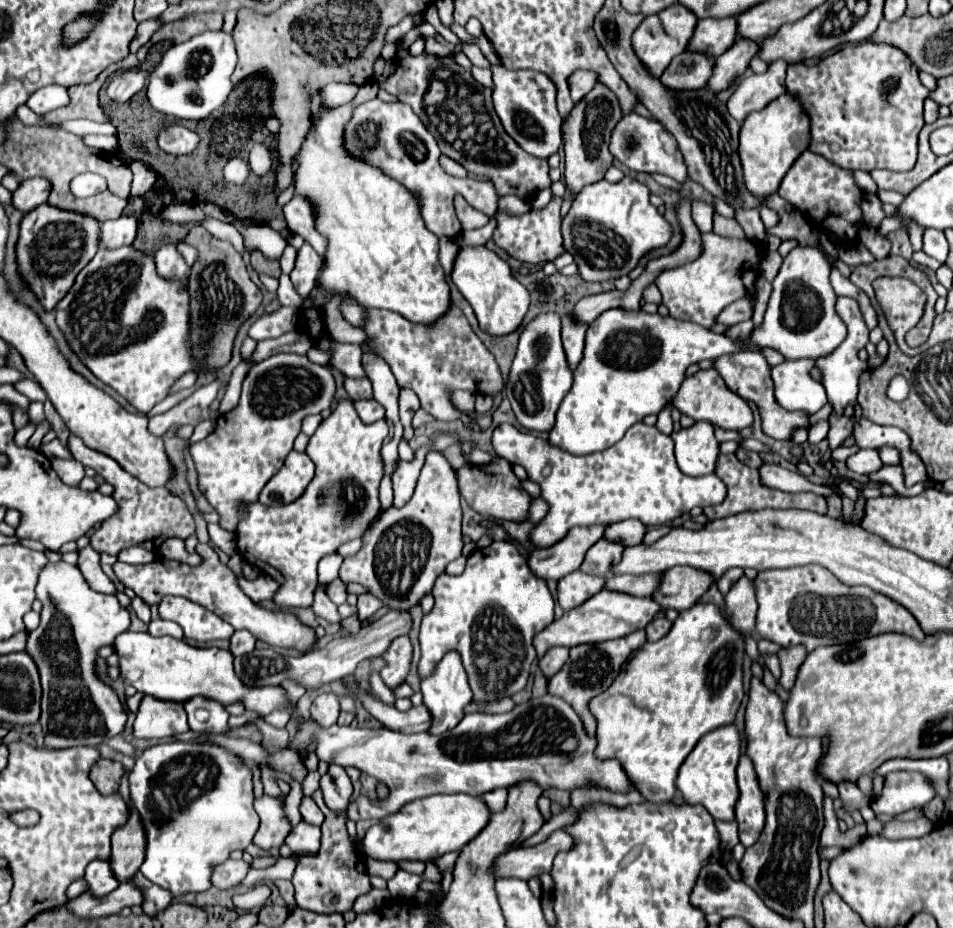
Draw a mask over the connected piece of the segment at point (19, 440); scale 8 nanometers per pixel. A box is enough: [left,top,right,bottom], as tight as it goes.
[14,422,36,446]

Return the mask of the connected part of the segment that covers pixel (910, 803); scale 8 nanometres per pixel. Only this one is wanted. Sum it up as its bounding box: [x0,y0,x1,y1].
[873,772,935,814]

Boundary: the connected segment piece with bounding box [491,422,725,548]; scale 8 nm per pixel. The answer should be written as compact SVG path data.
M643 422L633 424L625 432L625 436L611 448L599 454L587 454L587 456L569 454L559 446L549 444L549 440L517 430L513 424L499 424L493 430L491 444L497 456L507 458L511 464L521 464L527 470L529 480L539 484L541 498L549 504L547 516L529 532L529 544L535 548L547 548L563 540L563 536L567 536L567 532L575 526L597 526L597 524L609 526L615 522L635 518L635 520L641 520L647 528L653 528L653 526L667 524L679 518L681 514L687 514L695 506L701 506L701 508L715 506L715 504L721 504L725 498L725 484L715 474L683 476L683 472L679 472L675 464L671 436L665 436L655 426L645 426Z

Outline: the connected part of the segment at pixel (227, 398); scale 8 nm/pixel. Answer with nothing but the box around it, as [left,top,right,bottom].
[219,358,255,414]

